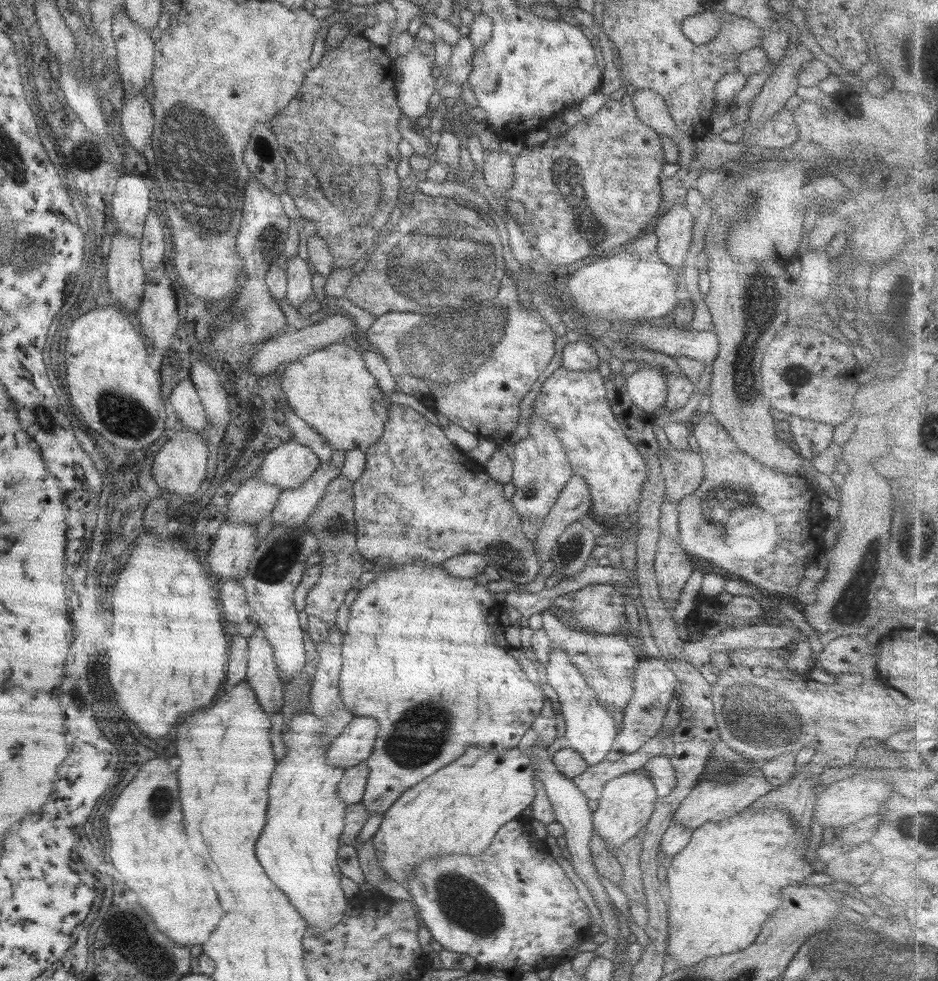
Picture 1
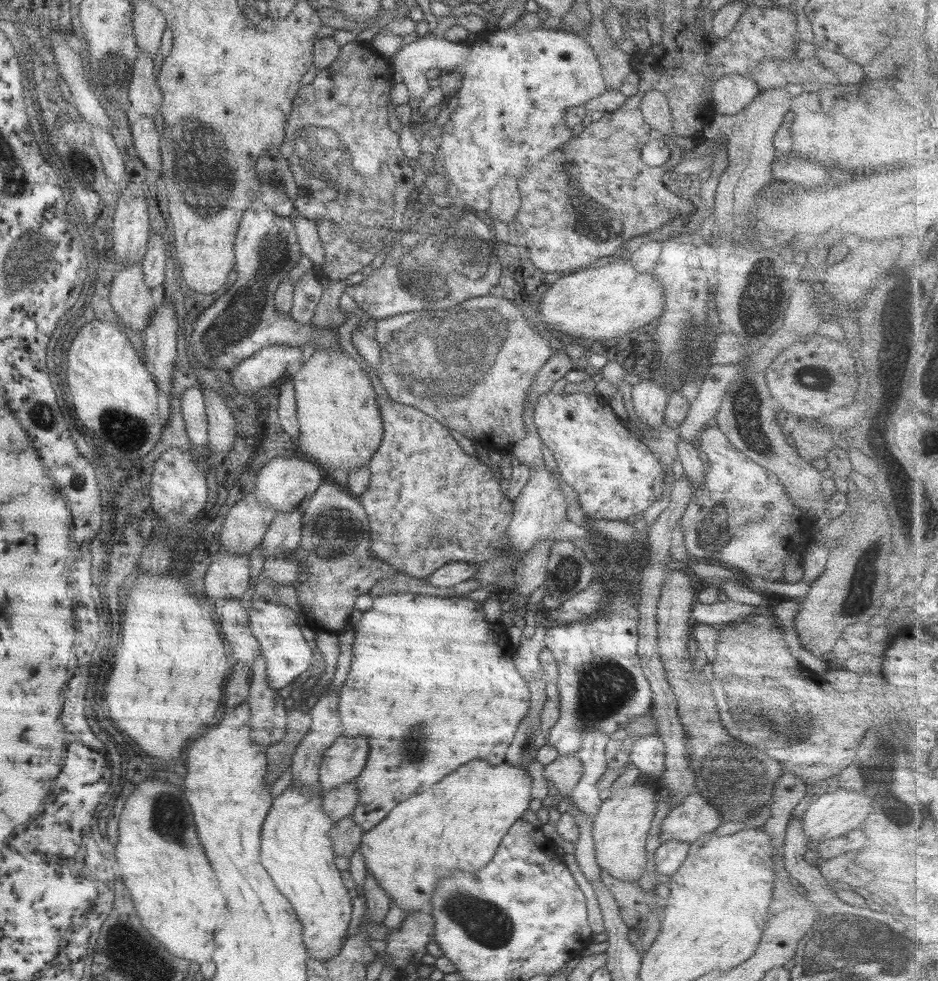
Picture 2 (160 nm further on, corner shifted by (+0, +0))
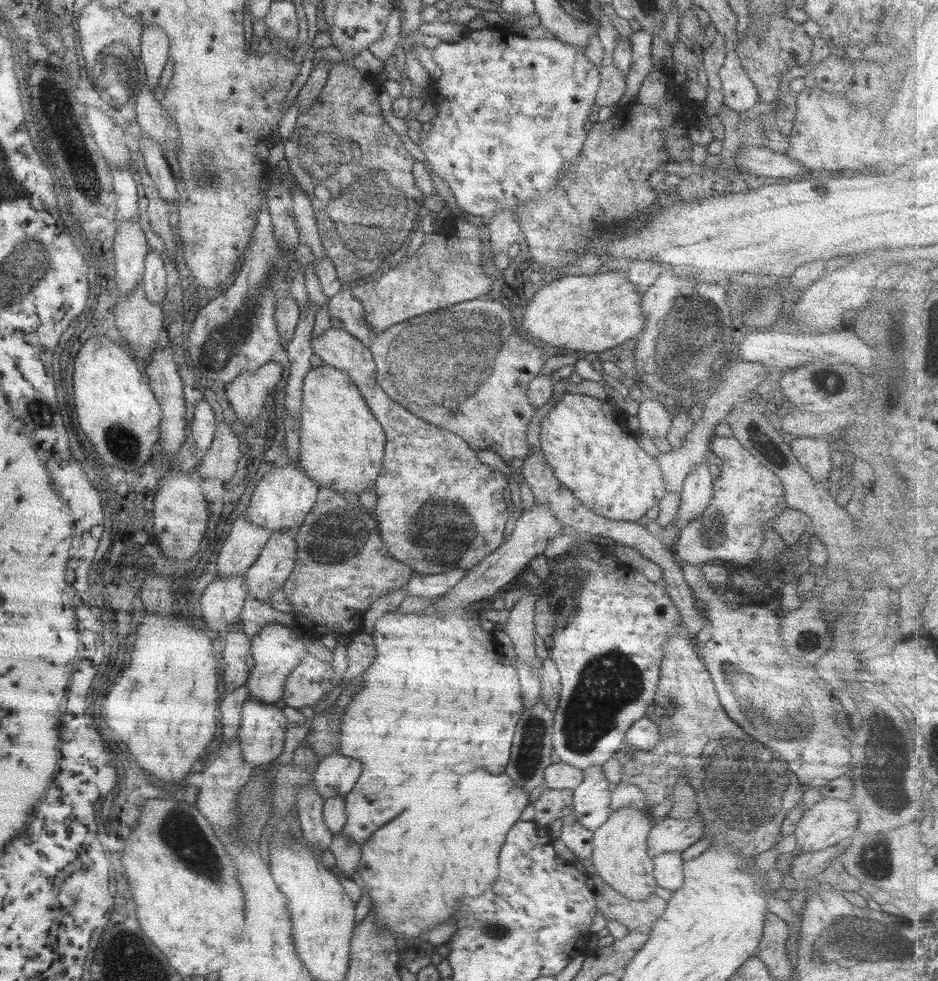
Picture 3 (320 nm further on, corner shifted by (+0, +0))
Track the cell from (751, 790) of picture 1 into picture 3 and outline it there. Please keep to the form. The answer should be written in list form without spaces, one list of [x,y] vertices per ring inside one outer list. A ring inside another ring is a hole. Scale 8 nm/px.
[[[698,815],[677,820],[669,816],[653,822],[646,839],[646,852],[653,858],[664,852],[682,852],[705,834],[705,824]]]

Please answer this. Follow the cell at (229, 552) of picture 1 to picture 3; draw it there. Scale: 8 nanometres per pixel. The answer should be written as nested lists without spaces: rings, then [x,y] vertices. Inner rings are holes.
[[[238,574],[238,576],[226,576],[226,578],[218,578],[216,575],[214,578],[210,578],[211,583],[203,589],[201,593],[201,598],[199,600],[200,604],[200,618],[204,622],[204,626],[212,632],[217,632],[217,634],[222,634],[230,626],[234,624],[241,625],[239,620],[241,612],[241,606],[243,606],[243,601],[246,596],[246,588],[244,585],[243,574]]]

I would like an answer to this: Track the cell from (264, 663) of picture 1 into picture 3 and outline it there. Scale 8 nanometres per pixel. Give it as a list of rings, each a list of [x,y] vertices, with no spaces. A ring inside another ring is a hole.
[[[249,696],[241,705],[240,719],[236,738],[238,738],[243,762],[255,769],[259,766],[269,765],[269,762],[273,763],[281,755],[287,727],[282,709],[274,707],[273,704],[263,704]]]

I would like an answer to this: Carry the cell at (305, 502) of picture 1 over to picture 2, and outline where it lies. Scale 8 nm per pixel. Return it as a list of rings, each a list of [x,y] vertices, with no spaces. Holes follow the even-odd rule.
[[[298,505],[298,508],[289,512],[273,515],[259,544],[264,559],[297,550],[300,541],[302,506]]]

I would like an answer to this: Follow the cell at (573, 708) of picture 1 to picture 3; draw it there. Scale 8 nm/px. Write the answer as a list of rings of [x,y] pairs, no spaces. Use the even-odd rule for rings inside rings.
[[[593,766],[582,772],[582,782],[571,790],[571,816],[591,833],[610,815],[607,784],[601,767]]]

